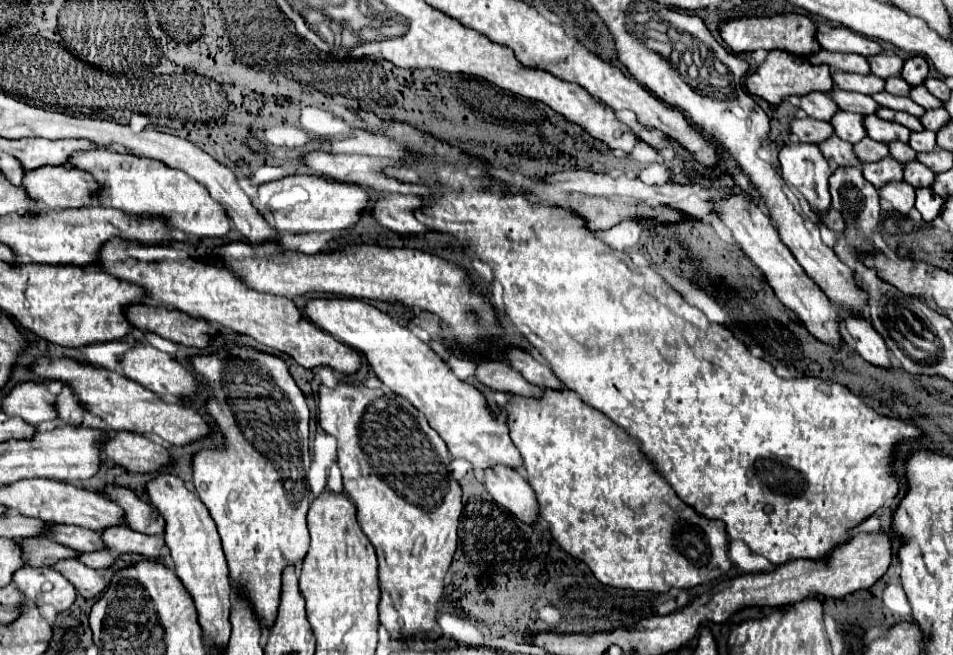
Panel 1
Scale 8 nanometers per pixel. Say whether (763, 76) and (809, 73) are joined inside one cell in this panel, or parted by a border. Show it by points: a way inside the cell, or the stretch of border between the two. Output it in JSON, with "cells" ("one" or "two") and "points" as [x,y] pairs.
{"cells":"one","points":[[779,81]]}

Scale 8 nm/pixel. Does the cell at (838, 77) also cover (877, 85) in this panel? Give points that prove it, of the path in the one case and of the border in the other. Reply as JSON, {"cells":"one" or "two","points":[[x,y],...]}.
{"cells":"one","points":[[865,85],[873,81]]}

